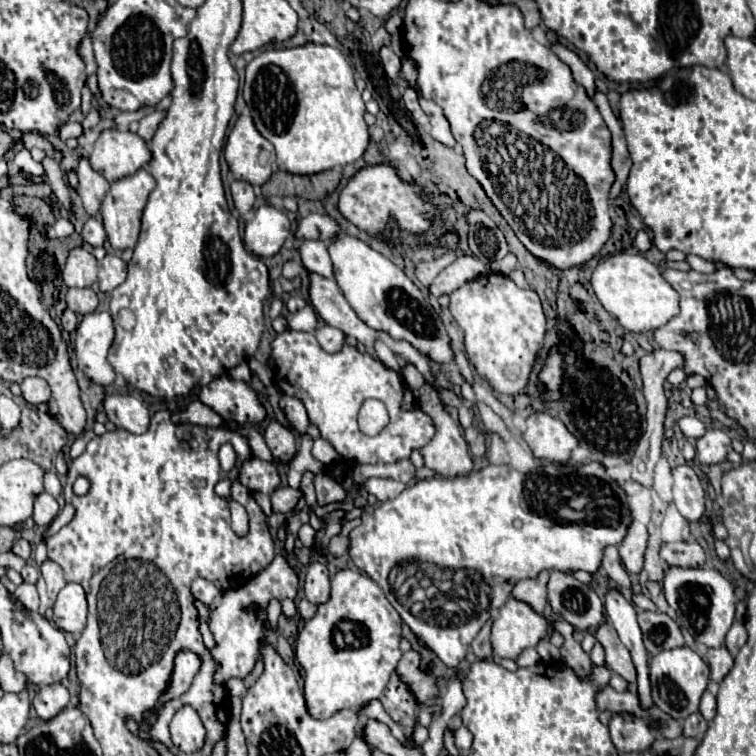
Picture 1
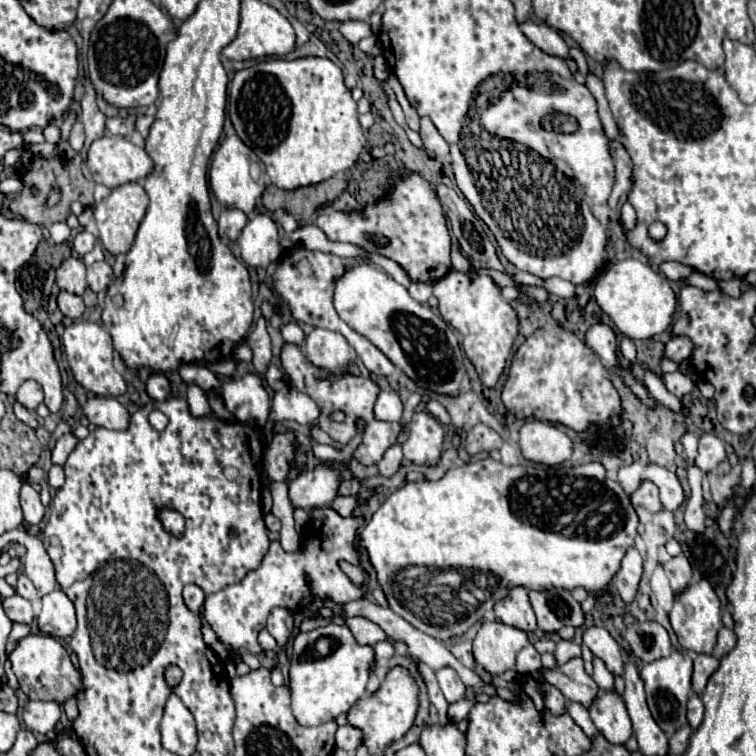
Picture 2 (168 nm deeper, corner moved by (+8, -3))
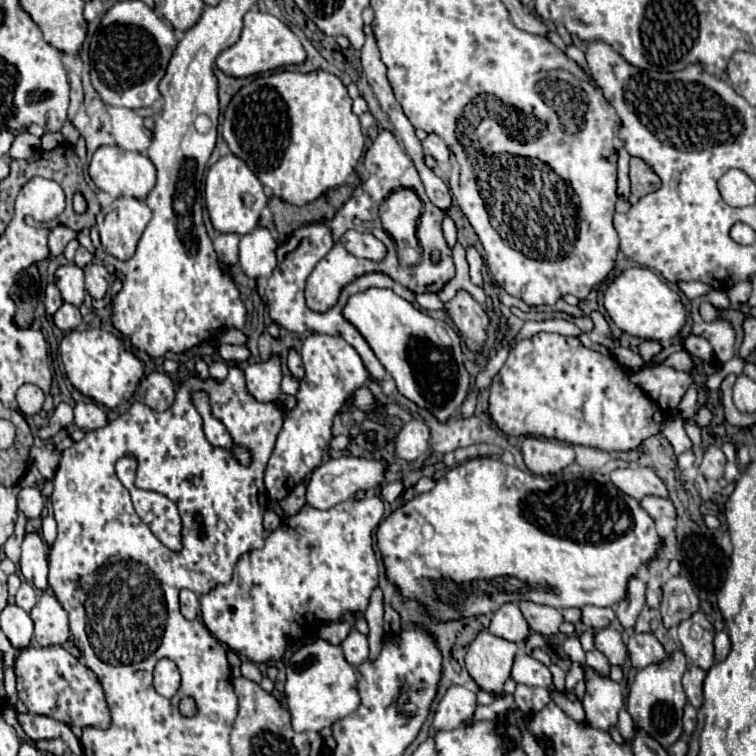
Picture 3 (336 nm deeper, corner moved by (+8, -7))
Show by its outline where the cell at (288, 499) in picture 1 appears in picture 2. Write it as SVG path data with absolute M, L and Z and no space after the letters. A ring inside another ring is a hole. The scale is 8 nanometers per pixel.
M322 463L316 465L314 469L306 469L290 483L292 505L302 509L330 505L338 495L340 483L342 483L340 471L334 469L332 465Z

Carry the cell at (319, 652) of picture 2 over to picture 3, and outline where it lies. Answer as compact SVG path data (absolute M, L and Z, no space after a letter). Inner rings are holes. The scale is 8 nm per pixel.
M314 639L312 643L302 645L288 661L286 665L286 707L292 715L292 727L296 731L322 731L324 727L330 727L332 723L340 721L342 717L354 713L354 709L360 705L358 695L358 669L346 661L344 651L340 645L332 645L326 639Z

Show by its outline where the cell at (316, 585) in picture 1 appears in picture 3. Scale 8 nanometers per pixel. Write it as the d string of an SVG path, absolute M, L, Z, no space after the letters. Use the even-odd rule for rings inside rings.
M352 627L350 635L344 639L342 647L344 647L346 659L348 659L352 665L360 665L362 661L365 661L368 658L368 637L362 635L356 627Z

